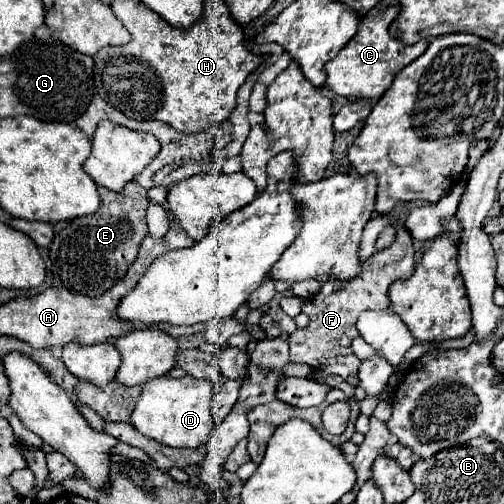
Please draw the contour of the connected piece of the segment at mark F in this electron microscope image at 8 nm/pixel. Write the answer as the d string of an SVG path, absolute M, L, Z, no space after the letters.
M396 223L394 227L396 227L396 241L390 247L374 253L362 265L360 275L348 281L342 281L342 279L326 281L322 283L320 293L316 293L308 301L306 305L306 313L310 317L308 327L294 331L288 339L292 363L308 363L314 369L344 377L350 385L358 385L356 375L362 361L352 351L352 341L358 337L356 319L362 311L368 311L368 309L372 311L390 309L390 301L386 297L390 283L394 283L396 279L408 279L414 273L414 265L416 265L412 235L404 227L404 223Z

